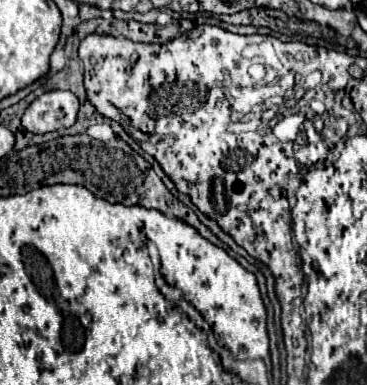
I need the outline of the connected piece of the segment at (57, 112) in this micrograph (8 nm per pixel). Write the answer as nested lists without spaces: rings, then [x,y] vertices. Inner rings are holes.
[[[49,91],[37,97],[23,113],[23,127],[31,133],[49,133],[71,127],[77,119],[79,99],[71,91]]]

